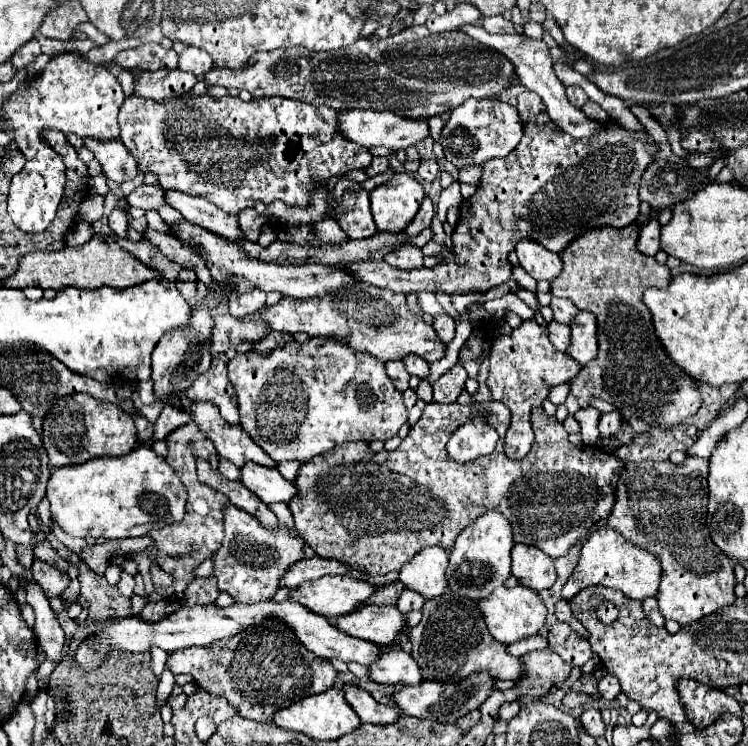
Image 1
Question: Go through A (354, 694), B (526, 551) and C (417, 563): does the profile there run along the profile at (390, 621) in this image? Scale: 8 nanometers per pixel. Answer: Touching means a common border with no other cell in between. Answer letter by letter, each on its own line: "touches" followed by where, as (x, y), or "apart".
A: apart
B: apart
C: apart

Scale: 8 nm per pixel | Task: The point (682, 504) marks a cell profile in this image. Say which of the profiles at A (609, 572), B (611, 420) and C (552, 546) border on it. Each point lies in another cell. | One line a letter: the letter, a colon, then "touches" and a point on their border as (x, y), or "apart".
A: touches (641, 550)
B: apart
C: touches (613, 507)

